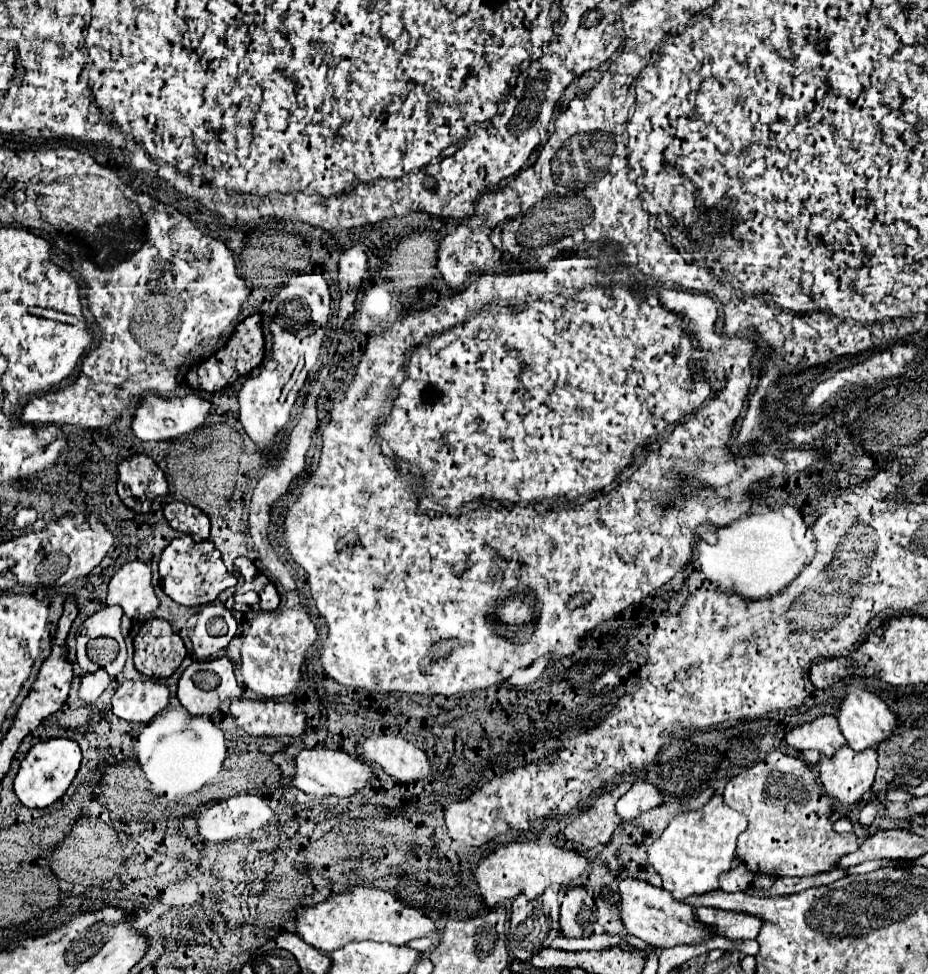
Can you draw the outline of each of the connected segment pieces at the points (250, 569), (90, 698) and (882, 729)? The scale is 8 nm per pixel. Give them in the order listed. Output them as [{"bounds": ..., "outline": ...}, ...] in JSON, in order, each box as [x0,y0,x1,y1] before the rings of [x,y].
[{"bounds":[234,557,257,581],"outline":[[[239,557],[234,561],[235,571],[245,578],[245,581],[249,581],[253,575],[257,572],[257,568],[254,563],[247,557]]]},{"bounds":[79,668,111,704],"outline":[[[99,668],[99,670],[93,672],[93,674],[85,674],[85,676],[81,678],[79,698],[81,698],[85,704],[93,704],[93,702],[101,696],[101,692],[109,686],[109,682],[111,682],[111,678],[109,678],[109,674],[107,674],[103,668]]]},{"bounds":[839,686,895,752],"outline":[[[847,686],[847,698],[839,708],[839,728],[855,752],[875,748],[889,740],[895,726],[895,716],[881,698],[857,686]]]}]

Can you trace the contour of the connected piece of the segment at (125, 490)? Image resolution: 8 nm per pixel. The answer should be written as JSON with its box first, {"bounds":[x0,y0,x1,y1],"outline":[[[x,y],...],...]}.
{"bounds":[117,456,167,514],"outline":[[[131,456],[119,464],[117,494],[137,514],[147,514],[157,496],[167,496],[167,478],[149,456]]]}

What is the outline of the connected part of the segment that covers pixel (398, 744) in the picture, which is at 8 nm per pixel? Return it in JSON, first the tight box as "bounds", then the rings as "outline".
{"bounds":[359,736,431,782],"outline":[[[399,736],[361,738],[359,758],[367,764],[379,764],[399,782],[423,782],[431,776],[431,762],[425,752]]]}

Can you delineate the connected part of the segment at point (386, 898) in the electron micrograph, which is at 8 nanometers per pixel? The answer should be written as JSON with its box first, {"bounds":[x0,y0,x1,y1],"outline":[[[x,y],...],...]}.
{"bounds":[297,886,435,952],"outline":[[[355,886],[351,892],[341,892],[337,896],[319,902],[313,908],[307,908],[297,924],[297,934],[309,942],[311,946],[333,952],[343,948],[347,942],[355,940],[375,940],[389,942],[393,946],[405,946],[407,942],[423,936],[431,936],[435,932],[435,922],[427,918],[421,910],[405,906],[391,892],[367,886]]]}

